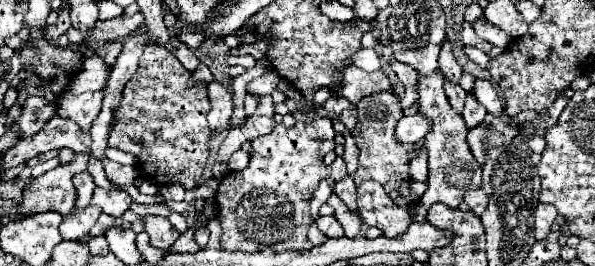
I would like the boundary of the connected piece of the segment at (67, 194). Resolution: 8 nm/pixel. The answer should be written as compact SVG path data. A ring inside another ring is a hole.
M78 153L70 165L56 167L40 177L36 177L30 187L26 187L26 195L22 205L18 205L20 213L44 213L58 211L60 215L68 215L74 209L76 193L72 185L72 175L86 169L88 157Z

